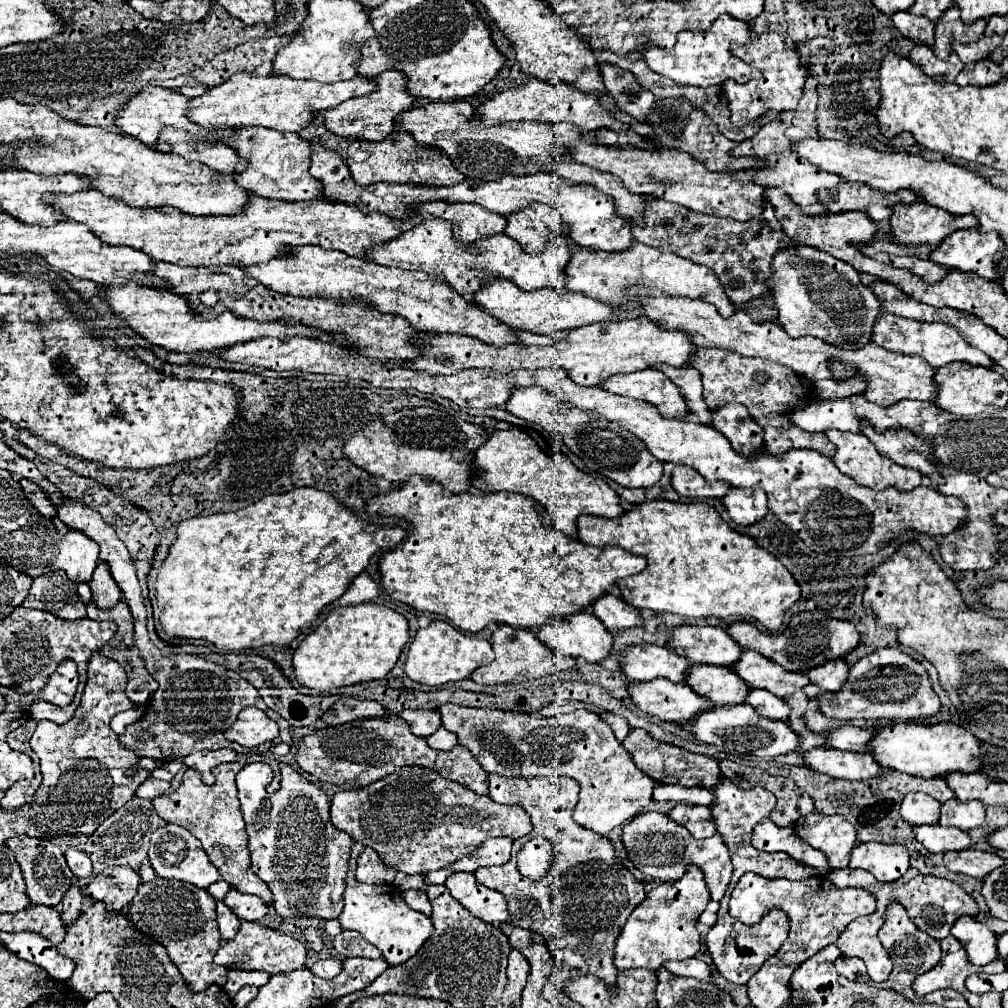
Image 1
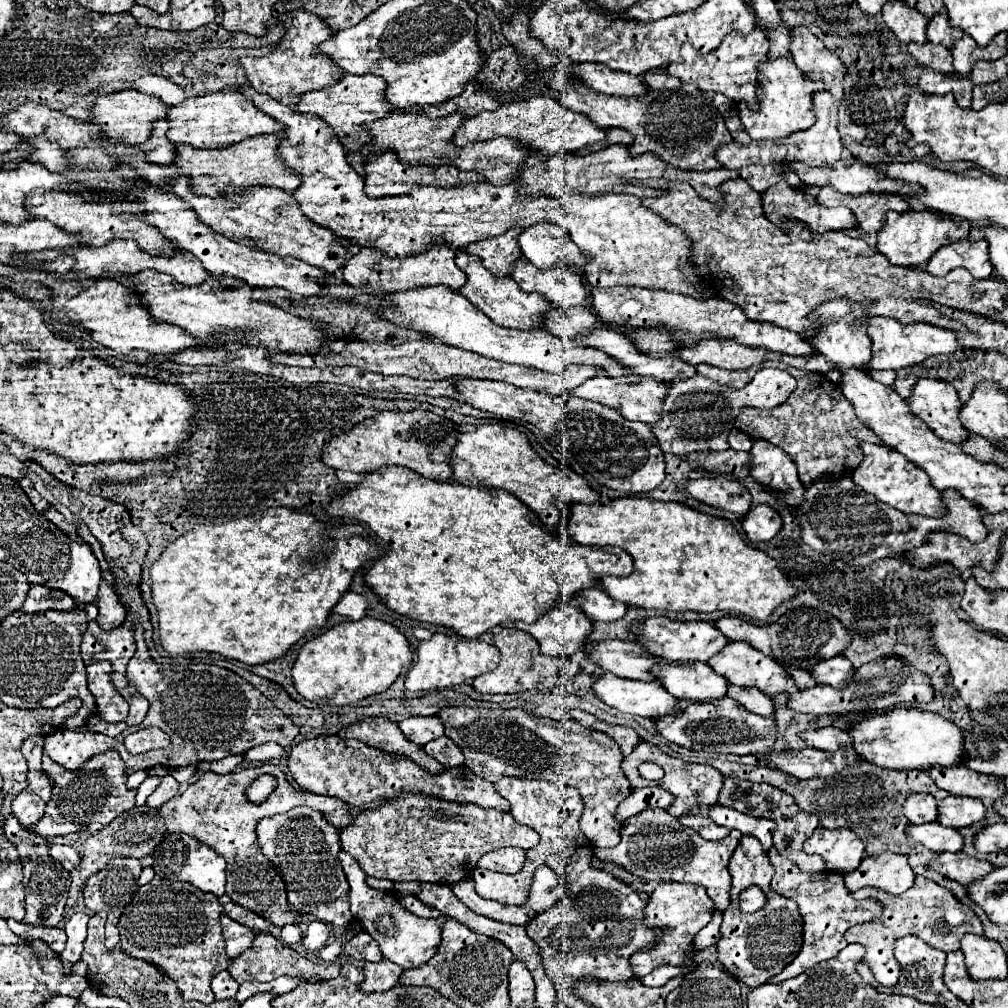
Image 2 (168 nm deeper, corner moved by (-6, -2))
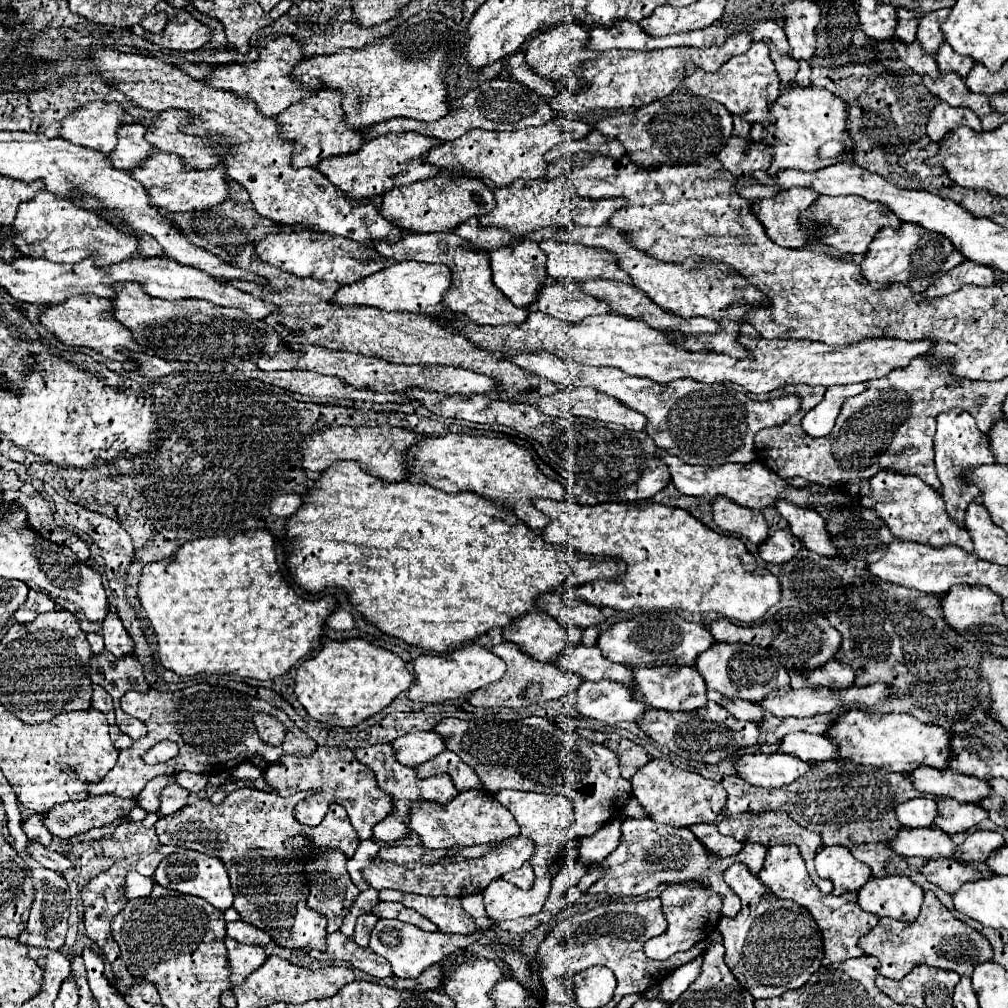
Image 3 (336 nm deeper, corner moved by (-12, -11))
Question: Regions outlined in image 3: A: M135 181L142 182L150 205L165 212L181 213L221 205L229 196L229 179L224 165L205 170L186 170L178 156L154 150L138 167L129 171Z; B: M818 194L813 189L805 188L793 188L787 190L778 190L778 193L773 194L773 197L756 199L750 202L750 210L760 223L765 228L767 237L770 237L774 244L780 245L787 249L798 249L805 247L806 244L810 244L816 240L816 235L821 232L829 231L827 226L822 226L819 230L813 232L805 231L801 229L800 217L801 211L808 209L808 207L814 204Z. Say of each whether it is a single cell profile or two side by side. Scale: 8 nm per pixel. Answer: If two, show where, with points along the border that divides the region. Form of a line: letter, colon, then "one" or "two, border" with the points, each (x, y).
A: one
B: one

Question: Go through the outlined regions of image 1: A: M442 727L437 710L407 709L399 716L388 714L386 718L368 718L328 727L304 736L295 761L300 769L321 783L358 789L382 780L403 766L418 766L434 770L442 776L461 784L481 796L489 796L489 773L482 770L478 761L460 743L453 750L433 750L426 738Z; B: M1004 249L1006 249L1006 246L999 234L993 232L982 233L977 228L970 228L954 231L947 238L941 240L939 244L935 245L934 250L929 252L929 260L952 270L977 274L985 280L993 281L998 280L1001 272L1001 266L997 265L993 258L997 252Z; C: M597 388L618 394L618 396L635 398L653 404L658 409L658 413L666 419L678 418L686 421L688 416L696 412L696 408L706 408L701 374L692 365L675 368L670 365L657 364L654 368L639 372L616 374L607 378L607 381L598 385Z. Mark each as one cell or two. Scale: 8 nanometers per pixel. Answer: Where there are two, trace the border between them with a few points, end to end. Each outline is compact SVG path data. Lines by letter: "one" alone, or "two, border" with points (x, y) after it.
A: two, border (398, 716), (407, 724), (412, 733), (425, 739)
B: one
C: two, border (654, 369), (661, 371), (677, 386), (691, 413)

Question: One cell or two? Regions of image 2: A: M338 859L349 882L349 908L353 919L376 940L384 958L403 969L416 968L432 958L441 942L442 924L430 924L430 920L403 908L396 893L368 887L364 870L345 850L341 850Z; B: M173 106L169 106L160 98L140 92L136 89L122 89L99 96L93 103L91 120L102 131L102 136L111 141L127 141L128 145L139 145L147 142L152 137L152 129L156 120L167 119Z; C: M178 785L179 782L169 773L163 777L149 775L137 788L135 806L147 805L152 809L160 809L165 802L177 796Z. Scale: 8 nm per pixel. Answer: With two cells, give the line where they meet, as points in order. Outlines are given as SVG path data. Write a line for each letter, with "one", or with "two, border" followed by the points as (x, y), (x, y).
A: one
B: one
C: two, border (162, 777), (159, 784), (145, 799), (145, 804)

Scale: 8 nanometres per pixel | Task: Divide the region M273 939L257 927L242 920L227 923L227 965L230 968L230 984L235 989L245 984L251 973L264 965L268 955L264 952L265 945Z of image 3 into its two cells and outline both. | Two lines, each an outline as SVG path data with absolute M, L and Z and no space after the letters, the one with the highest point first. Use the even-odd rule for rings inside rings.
M242 920L227 923L227 937L233 938L243 945L257 945L259 947L264 947L273 941L268 933Z
M231 937L225 938L227 965L230 968L230 984L235 989L245 984L251 973L264 965L268 955L257 945L243 945Z

